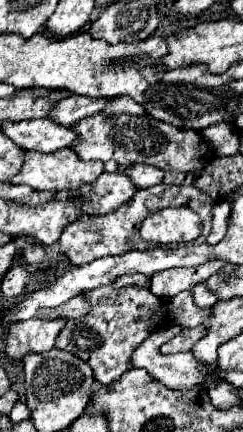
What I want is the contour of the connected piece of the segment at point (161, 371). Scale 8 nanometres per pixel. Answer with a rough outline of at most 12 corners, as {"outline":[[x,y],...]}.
{"outline":[[168,328],[152,332],[132,354],[132,368],[168,388],[202,384],[206,368],[192,352],[158,352]]}

